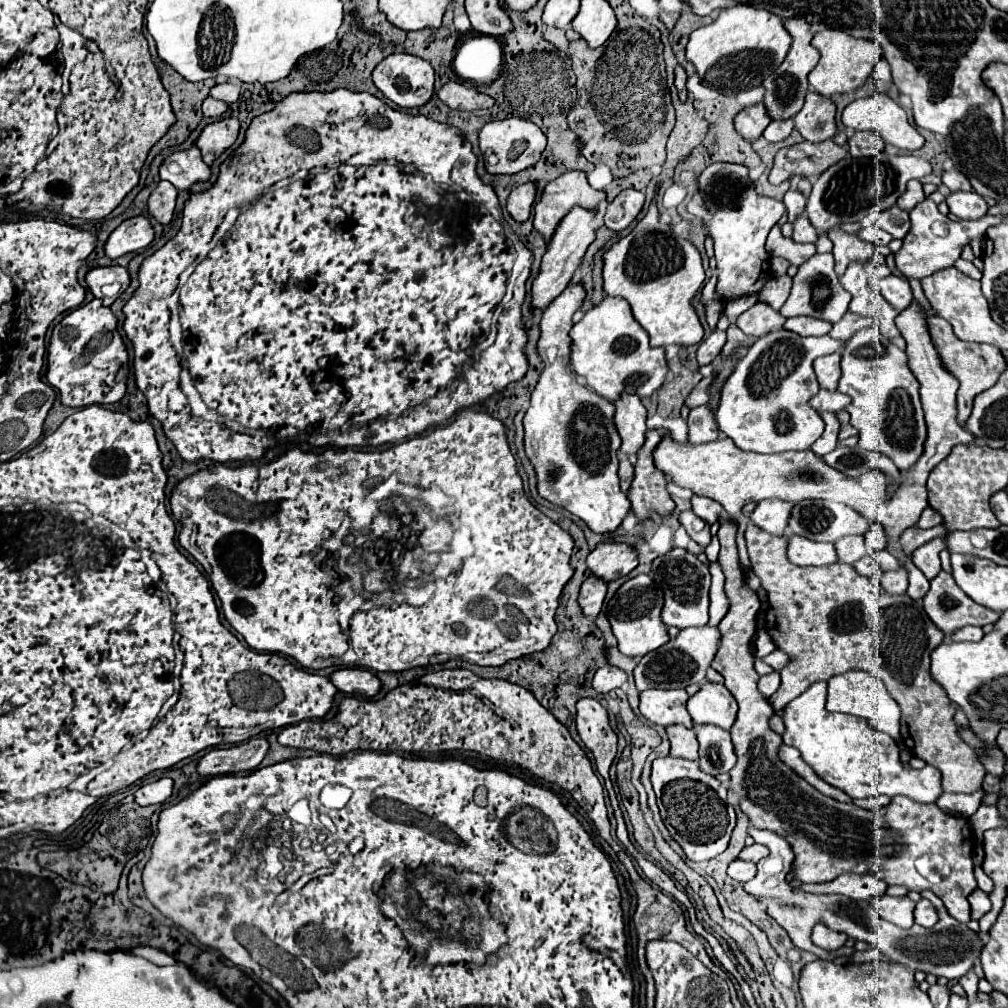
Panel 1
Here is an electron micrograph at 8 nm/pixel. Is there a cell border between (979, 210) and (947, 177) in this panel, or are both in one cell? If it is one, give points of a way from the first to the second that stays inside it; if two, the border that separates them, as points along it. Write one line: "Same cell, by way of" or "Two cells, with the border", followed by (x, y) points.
Two cells, with the border (947, 192), (952, 193), (958, 190), (973, 191)

